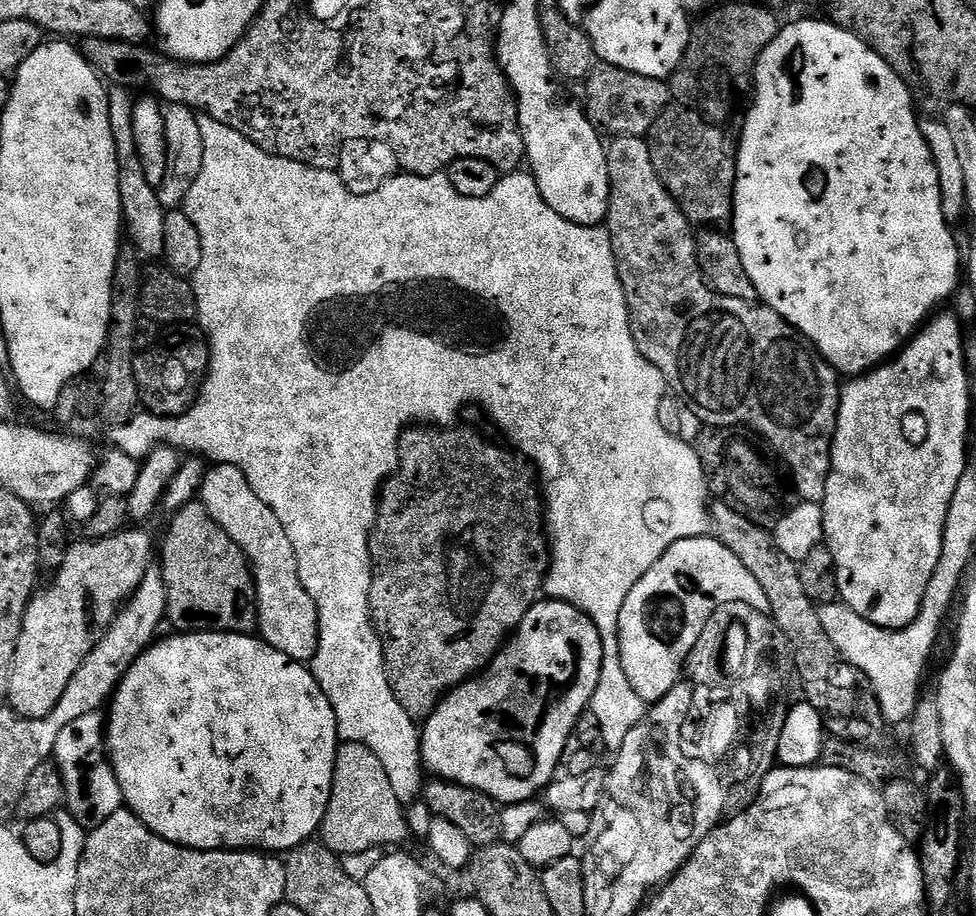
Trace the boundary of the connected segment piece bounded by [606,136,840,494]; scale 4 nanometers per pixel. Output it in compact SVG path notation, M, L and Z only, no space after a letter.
M618 136L615 137L607 145L606 151L608 154L608 218L606 221L606 231L608 237L610 238L610 242L612 243L612 249L614 250L614 258L616 259L616 269L618 270L618 278L622 282L622 290L624 291L624 297L626 298L626 302L628 303L628 321L632 323L632 337L634 338L634 342L636 343L636 348L640 351L640 353L648 359L648 361L653 364L654 367L658 371L660 371L665 378L667 387L669 389L672 388L675 395L678 397L681 405L685 408L689 408L689 410L694 413L700 419L701 425L711 426L713 429L717 428L730 428L733 430L739 429L741 426L739 424L745 424L748 428L753 428L754 431L757 432L755 435L757 437L765 436L766 439L772 443L772 448L776 452L781 452L782 455L788 459L788 464L790 467L796 471L796 476L798 479L804 483L804 488L808 492L816 492L816 494L823 493L824 491L824 479L829 474L830 471L830 453L832 451L832 434L836 431L836 411L840 409L840 388L838 384L835 384L834 381L831 380L830 377L824 376L820 377L820 372L816 369L817 361L807 356L806 353L803 352L802 349L799 348L798 345L795 344L794 341L791 340L791 336L794 336L793 329L789 328L787 324L784 323L783 320L780 319L779 316L776 315L775 312L771 312L769 308L761 306L759 303L748 303L744 300L739 300L738 298L730 298L724 297L722 294L716 292L716 289L710 286L708 280L705 279L704 273L701 271L700 261L697 259L696 255L696 236L694 235L693 229L690 227L690 221L687 220L684 216L684 212L680 207L676 204L676 199L674 199L671 194L668 192L668 189L665 188L664 183L660 180L660 175L654 170L654 162L652 161L652 150L647 139L638 137L638 136Z

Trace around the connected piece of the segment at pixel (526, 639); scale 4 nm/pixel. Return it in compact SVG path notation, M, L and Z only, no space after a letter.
M541 599L524 615L507 643L492 657L492 663L453 688L423 721L423 767L433 777L478 790L500 806L531 801L532 795L541 793L557 775L556 767L561 767L566 756L564 747L573 739L582 713L589 711L603 665L602 642L592 619L564 600Z

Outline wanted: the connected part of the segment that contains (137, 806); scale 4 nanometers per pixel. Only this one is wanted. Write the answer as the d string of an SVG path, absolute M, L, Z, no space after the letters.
M186 632L172 634L169 640L162 640L145 648L141 656L128 667L128 673L110 701L110 755L116 765L116 777L120 780L127 807L163 840L203 852L259 850L265 854L287 854L293 848L309 843L324 824L324 815L332 797L338 751L336 715L316 677L301 661L290 659L252 634Z

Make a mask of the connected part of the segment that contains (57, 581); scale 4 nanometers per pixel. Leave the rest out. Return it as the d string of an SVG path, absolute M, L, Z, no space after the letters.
M136 526L136 529L125 530L123 532L115 532L112 536L107 536L101 540L91 538L85 539L85 544L73 543L68 549L65 561L62 562L59 569L55 571L52 585L43 592L37 591L32 597L32 601L28 604L28 609L24 615L24 625L22 626L22 634L18 638L18 650L14 658L14 666L12 667L12 685L8 691L10 708L15 715L26 720L43 720L44 717L50 715L59 705L60 700L66 694L66 688L70 686L70 682L78 674L78 670L84 665L84 659L92 653L93 647L99 642L108 628L111 627L112 621L120 615L126 601L131 597L133 592L138 590L140 583L146 578L146 574L153 567L152 564L152 536L148 532L143 532L143 527Z

